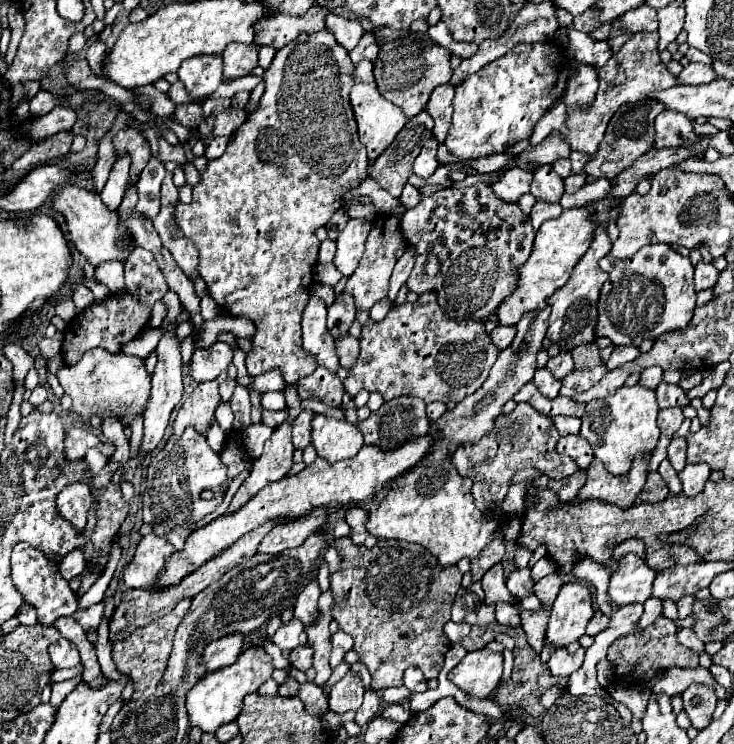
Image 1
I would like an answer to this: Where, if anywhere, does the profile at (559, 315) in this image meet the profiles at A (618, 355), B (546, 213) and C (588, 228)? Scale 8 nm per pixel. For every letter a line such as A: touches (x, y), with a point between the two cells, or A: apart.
A: apart
B: apart
C: touches (575, 264)

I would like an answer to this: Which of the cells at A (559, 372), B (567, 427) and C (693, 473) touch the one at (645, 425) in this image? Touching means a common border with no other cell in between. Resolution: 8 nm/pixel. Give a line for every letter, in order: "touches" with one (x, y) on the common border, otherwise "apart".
A: apart
B: touches (580, 426)
C: apart

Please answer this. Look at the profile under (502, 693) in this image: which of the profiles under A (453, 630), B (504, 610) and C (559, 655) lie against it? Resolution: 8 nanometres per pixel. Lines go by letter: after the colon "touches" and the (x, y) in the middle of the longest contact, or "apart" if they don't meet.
A: touches (467, 635)
B: touches (506, 625)
C: touches (552, 674)

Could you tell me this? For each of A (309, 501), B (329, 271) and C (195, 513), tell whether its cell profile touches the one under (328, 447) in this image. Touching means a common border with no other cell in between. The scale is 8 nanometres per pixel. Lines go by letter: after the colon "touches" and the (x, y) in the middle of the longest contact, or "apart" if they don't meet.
A: touches (342, 459)
B: apart
C: apart

